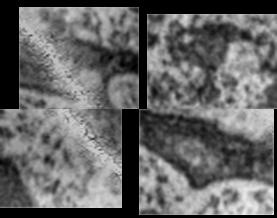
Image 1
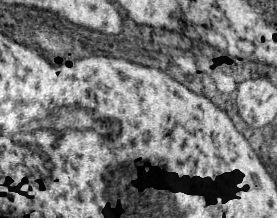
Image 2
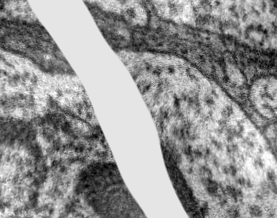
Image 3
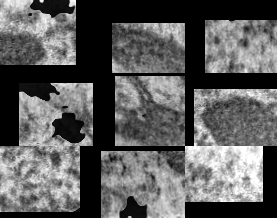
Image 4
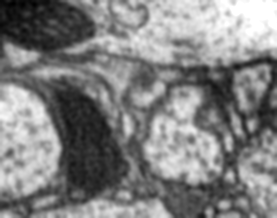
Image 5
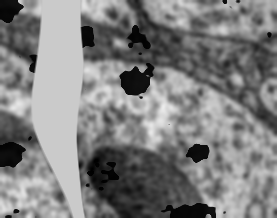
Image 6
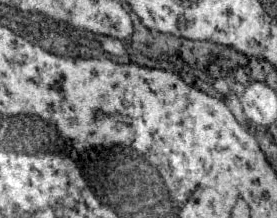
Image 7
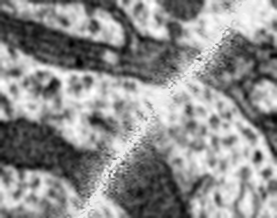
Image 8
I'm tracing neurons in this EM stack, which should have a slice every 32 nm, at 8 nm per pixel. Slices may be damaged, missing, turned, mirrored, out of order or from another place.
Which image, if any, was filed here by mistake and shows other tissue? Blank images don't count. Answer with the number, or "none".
5

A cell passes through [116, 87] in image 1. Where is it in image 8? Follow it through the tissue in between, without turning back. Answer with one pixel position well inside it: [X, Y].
[266, 95]

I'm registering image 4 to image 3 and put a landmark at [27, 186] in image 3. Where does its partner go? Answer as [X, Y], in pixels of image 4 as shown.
[45, 165]

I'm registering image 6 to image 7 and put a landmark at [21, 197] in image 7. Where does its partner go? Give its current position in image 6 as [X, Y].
[2, 201]

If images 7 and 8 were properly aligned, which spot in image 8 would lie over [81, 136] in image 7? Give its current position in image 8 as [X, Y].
[74, 145]

